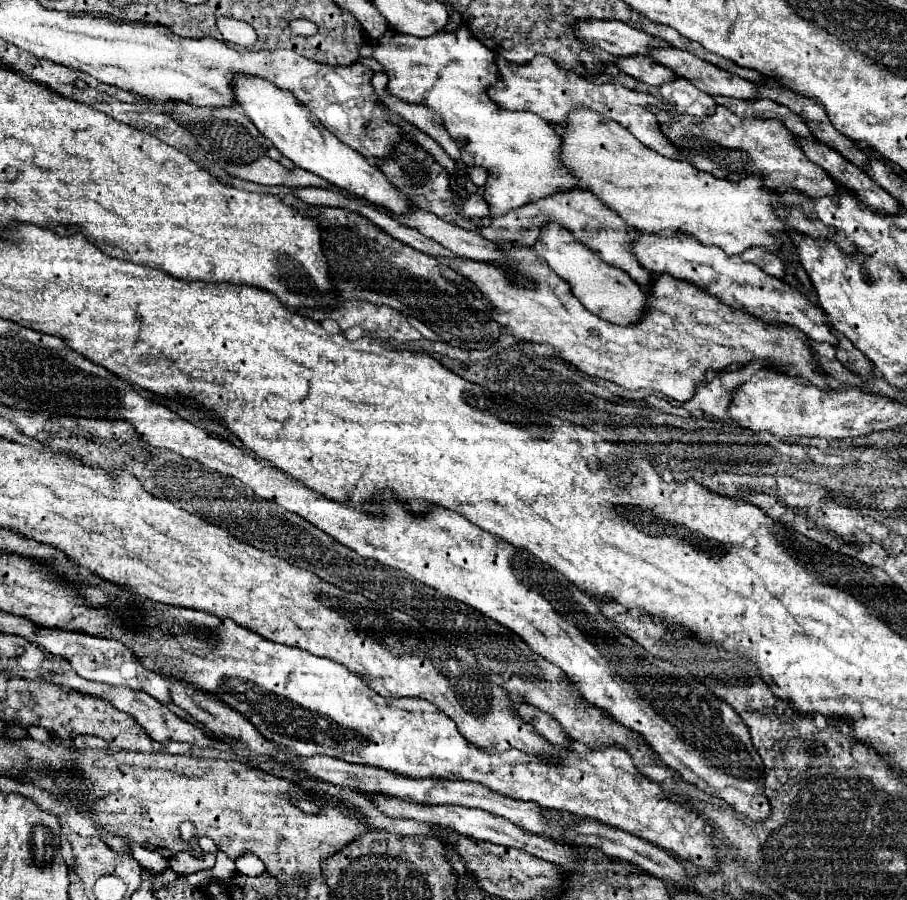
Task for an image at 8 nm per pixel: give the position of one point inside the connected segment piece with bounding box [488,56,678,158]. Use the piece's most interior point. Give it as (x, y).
(541, 87)

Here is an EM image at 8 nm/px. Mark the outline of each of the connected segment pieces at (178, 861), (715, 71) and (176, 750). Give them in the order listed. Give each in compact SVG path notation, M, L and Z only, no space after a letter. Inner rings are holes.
M180 852L170 859L169 865L177 874L190 875L201 870L201 863L215 863L216 856L206 853L203 859L199 860L187 853Z
M674 46L668 48L650 48L650 58L654 58L660 64L666 64L676 76L688 78L696 88L700 88L706 94L722 94L722 96L734 96L734 98L756 98L758 90L752 82L732 76L730 72L692 56L686 50L678 50Z
M171 742L168 746L161 747L160 752L174 755L192 755L192 746L186 743Z

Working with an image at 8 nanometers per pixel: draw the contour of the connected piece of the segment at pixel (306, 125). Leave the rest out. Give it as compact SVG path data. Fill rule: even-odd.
M246 74L232 76L232 90L244 114L282 152L282 156L290 158L298 168L304 168L328 180L330 184L336 184L338 188L344 188L378 206L382 204L382 208L388 208L392 214L404 214L410 208L406 196L402 196L370 160L354 152L330 130L326 130L326 126L322 126L322 122L304 104L300 104L294 94L270 84L268 80Z

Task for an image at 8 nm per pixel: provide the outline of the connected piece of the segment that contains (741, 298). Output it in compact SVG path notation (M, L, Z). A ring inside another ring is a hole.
M636 232L630 248L640 264L656 274L668 272L678 280L690 280L698 288L712 292L712 296L716 296L718 300L750 312L764 322L788 324L802 330L816 342L828 342L834 346L838 344L828 328L828 318L820 306L812 304L798 288L762 272L756 264L744 262L740 256L726 256L722 248L698 244L694 236L654 236L654 232Z

